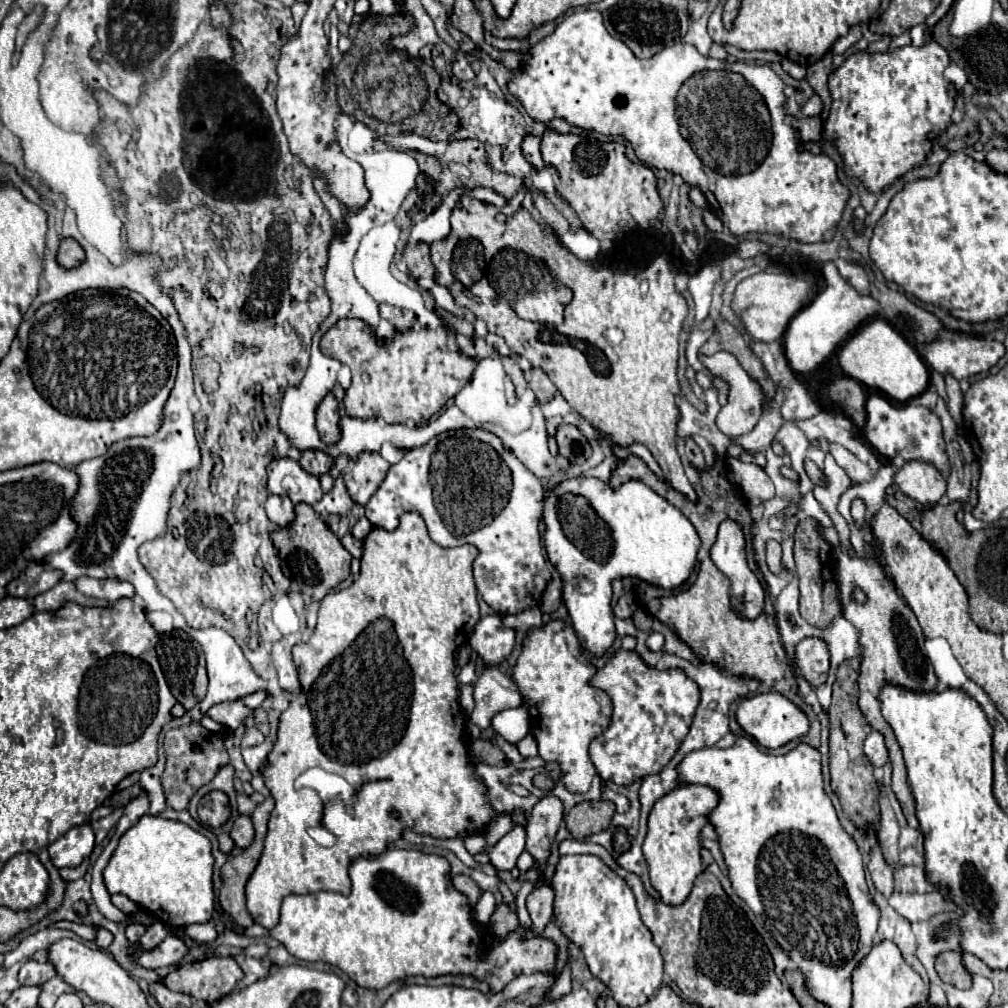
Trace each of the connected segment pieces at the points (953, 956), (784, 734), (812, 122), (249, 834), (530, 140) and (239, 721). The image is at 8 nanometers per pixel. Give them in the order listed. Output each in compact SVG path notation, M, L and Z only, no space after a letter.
M944 951L936 957L935 969L944 983L952 983L958 989L972 987L972 975L962 965L960 951Z
M762 693L762 695L752 695L746 697L736 711L736 719L740 723L740 727L752 735L760 745L764 747L782 747L788 741L802 737L804 733L808 733L808 717L792 703L788 701L784 695L780 693Z
M804 117L804 119L792 119L792 127L800 131L800 137L804 141L822 140L822 121L820 117Z
M240 815L240 817L234 821L234 827L232 827L232 831L230 831L230 837L234 839L236 847L246 849L246 847L254 841L254 827L252 827L250 817Z
M526 133L522 139L522 155L528 163L532 163L536 169L544 169L544 161L540 157L540 139Z
M240 699L238 701L224 701L214 705L212 709L208 709L206 713L208 717L212 717L214 721L218 721L220 725L236 731L240 725L244 725L244 721L248 717L254 715L254 709L248 709Z

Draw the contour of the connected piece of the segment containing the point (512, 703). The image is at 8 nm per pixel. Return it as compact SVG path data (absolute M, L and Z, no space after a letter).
M476 659L476 677L476 707L470 715L470 721L480 729L488 729L492 715L508 707L518 707L522 703L522 695L512 677L504 675L496 665L484 665L480 659Z

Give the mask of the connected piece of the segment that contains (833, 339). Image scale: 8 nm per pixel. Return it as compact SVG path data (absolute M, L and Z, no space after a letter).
M832 261L822 265L822 275L826 279L826 289L792 317L784 335L784 355L796 373L814 371L832 351L836 351L838 345L846 341L854 329L858 329L864 319L878 313L878 303L872 297L860 295L846 279L842 279Z

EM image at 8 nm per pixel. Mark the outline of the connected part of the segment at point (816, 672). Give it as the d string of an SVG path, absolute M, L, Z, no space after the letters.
M806 637L796 645L796 663L810 685L822 685L830 671L828 643L816 637Z

